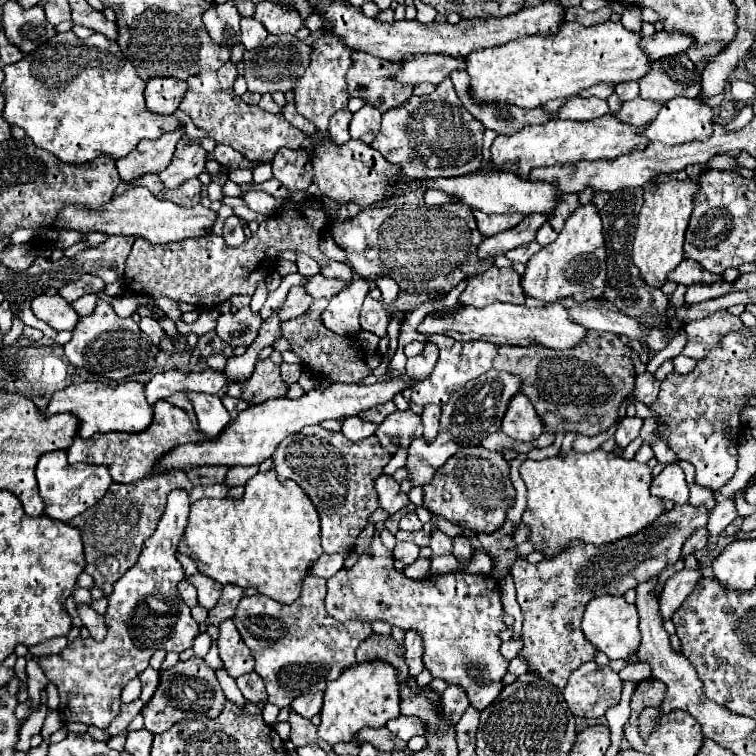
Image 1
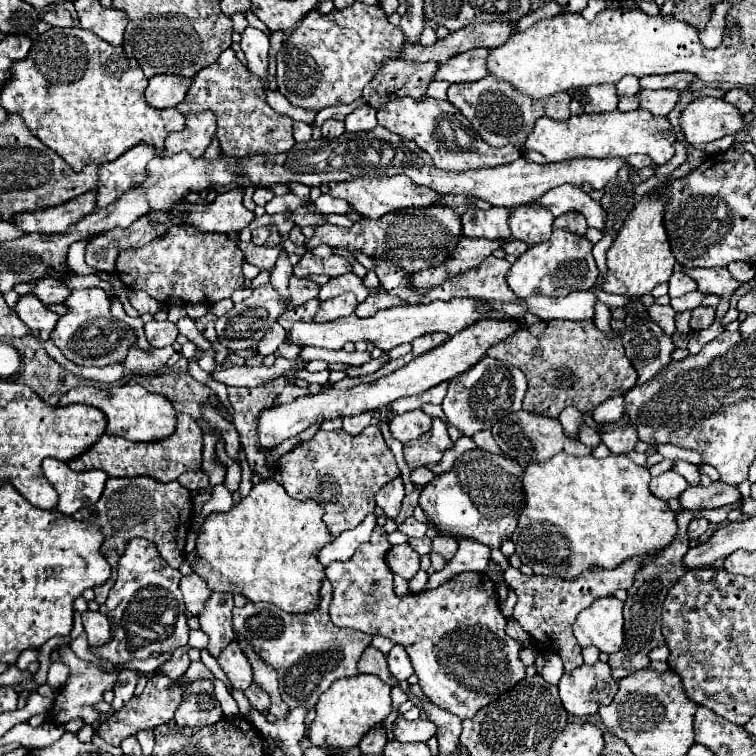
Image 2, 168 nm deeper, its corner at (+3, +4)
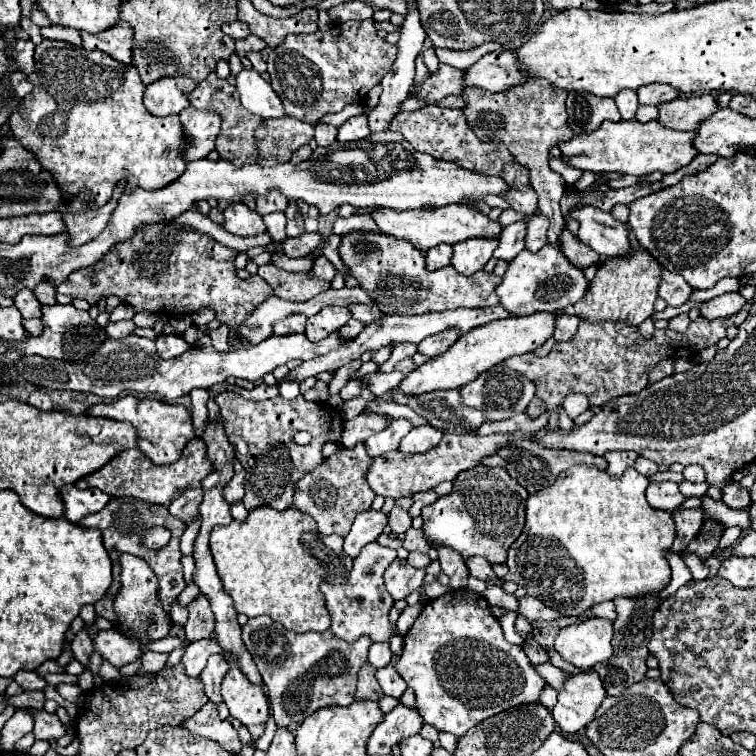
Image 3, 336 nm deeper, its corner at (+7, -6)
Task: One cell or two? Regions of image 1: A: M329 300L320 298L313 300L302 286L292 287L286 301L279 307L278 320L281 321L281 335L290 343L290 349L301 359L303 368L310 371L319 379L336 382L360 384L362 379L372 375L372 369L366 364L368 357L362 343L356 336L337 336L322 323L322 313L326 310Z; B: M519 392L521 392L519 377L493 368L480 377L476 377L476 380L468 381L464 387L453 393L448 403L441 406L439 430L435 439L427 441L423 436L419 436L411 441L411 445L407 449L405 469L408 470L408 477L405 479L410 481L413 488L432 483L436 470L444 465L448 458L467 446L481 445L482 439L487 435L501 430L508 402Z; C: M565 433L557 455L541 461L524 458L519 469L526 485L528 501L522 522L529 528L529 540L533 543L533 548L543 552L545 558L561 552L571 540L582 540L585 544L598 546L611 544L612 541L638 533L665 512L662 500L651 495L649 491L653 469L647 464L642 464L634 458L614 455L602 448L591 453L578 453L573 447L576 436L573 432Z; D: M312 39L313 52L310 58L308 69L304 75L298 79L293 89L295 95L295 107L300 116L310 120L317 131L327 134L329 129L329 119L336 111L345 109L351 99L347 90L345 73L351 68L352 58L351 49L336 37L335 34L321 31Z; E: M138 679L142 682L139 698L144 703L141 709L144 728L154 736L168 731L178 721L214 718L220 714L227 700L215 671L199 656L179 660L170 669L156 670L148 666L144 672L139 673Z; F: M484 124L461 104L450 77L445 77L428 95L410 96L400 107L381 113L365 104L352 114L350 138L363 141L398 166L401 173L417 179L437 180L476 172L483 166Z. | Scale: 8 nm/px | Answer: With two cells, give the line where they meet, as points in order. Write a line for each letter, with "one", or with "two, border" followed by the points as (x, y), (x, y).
A: two, border (313, 300), (305, 312), (281, 323)
B: one
C: one
D: one
E: two, border (160, 670), (158, 684), (144, 704)
F: two, border (382, 113), (379, 129), (369, 144)

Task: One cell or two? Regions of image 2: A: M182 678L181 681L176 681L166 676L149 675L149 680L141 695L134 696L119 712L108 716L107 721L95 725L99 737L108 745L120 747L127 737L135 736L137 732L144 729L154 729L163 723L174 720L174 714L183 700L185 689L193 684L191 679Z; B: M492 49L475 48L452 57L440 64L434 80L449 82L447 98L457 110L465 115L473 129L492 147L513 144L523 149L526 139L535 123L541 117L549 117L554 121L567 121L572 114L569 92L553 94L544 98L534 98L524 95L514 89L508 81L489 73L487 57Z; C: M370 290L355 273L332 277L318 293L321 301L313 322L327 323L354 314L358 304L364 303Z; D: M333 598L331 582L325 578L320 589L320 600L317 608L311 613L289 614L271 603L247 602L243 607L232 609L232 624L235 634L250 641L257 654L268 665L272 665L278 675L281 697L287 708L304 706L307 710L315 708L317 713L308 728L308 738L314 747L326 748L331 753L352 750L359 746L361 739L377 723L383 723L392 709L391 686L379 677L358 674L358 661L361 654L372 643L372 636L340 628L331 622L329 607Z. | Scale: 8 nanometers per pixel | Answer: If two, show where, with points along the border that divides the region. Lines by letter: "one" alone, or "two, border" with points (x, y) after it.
A: one
B: two, border (489, 74), (478, 80), (453, 82), (450, 84)
C: two, border (321, 302), (331, 296), (349, 291), (358, 303)
D: two, border (357, 674), (336, 679), (318, 697), (314, 707)

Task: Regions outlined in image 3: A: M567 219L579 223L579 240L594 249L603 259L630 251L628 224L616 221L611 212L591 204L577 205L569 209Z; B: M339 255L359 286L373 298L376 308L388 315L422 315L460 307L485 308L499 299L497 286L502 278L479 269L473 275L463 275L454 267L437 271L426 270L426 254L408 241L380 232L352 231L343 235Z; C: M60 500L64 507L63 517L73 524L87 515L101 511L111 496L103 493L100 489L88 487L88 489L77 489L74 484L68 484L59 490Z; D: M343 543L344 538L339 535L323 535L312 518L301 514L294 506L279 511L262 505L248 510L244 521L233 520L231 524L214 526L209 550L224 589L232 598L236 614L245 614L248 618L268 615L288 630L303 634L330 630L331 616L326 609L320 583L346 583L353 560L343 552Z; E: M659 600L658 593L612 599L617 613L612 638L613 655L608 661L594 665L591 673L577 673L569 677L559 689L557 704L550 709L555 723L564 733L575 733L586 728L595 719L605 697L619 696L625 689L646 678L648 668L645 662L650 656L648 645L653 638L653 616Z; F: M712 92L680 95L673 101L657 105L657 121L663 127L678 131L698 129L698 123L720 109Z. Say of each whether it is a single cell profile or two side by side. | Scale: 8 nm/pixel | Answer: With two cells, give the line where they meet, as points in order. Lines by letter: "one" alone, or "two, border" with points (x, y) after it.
A: one
B: one
C: one
D: one
E: two, border (593, 670), (599, 675), (608, 695)
F: one

